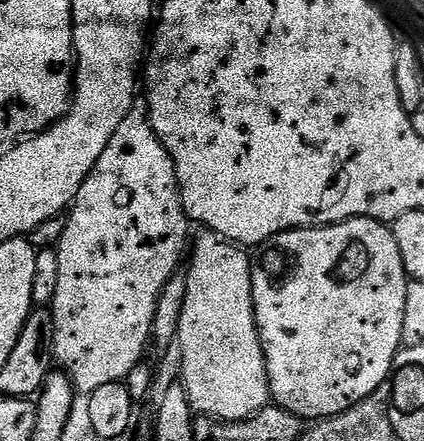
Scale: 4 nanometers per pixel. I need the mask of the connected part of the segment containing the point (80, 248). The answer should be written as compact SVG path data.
M137 101L130 113L126 113L126 121L110 137L110 145L106 145L102 157L98 157L98 165L94 165L82 189L78 189L76 201L64 221L60 245L55 248L58 287L50 304L54 321L52 358L55 366L70 377L77 392L90 396L101 385L125 382L130 369L145 358L158 297L166 281L177 274L176 266L180 258L182 263L190 243L190 220L180 200L174 161L154 133L146 101Z

